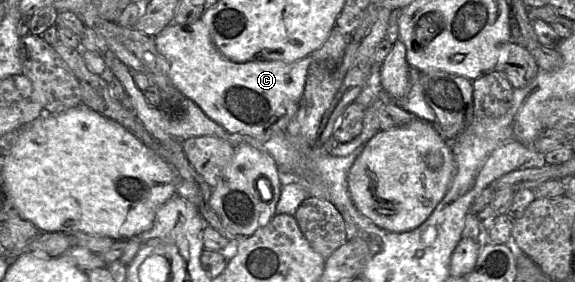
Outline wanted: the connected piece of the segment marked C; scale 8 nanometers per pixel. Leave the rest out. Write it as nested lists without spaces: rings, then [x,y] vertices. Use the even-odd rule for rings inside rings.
[[[201,19],[181,25],[170,23],[153,37],[158,52],[168,62],[169,78],[173,85],[228,132],[246,134],[264,141],[277,132],[285,131],[303,95],[310,57],[292,63],[279,60],[233,62],[217,50]]]

